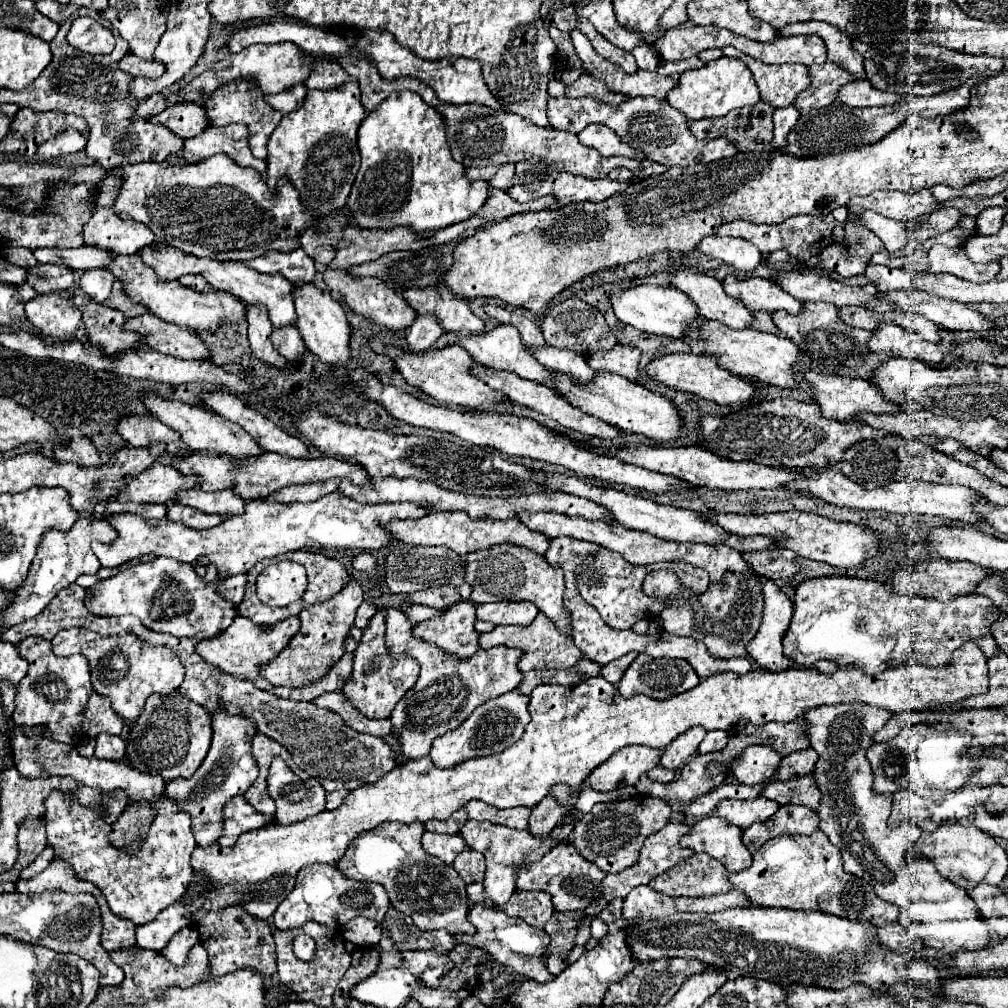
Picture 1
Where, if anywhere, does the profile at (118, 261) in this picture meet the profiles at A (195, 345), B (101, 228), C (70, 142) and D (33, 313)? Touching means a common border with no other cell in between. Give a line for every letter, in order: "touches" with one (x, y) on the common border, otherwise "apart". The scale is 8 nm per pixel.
A: touches (170, 321)
B: touches (123, 253)
C: apart
D: apart

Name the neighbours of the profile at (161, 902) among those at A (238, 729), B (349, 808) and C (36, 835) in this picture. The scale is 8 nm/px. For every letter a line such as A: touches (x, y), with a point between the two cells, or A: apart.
A: touches (187, 814)
B: touches (159, 911)
C: touches (46, 831)

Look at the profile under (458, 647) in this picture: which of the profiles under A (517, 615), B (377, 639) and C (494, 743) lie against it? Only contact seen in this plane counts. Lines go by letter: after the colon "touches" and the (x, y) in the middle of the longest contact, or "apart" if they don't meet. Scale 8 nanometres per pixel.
A: touches (475, 612)
B: apart
C: apart

